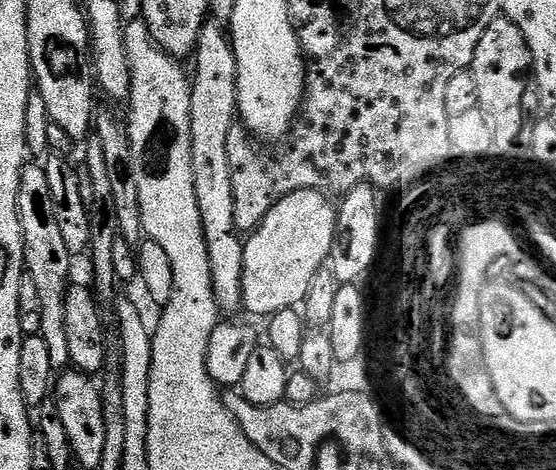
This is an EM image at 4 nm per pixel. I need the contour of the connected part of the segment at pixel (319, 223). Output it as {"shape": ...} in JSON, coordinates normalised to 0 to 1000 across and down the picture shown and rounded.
{"shape":[[[536,402],[513,415],[459,481],[437,517],[439,660],[446,657],[473,679],[486,679],[498,662],[527,657],[550,643],[556,602],[563,585],[570,585],[570,577],[590,562],[594,530],[599,526],[606,445],[601,434],[595,438],[595,428],[590,413],[572,402]]]}

